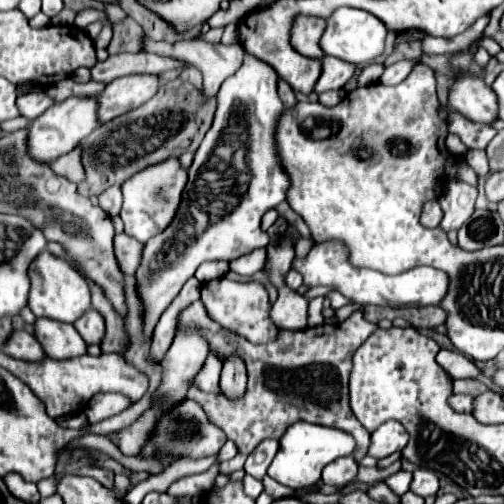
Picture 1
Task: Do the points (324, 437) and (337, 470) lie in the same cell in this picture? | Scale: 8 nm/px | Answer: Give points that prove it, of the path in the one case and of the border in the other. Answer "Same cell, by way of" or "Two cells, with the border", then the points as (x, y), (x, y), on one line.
Two cells, with the border (321, 480), (321, 474), (324, 470), (324, 467), (327, 467), (330, 463), (332, 463), (332, 461), (335, 461), (340, 457), (353, 456)

